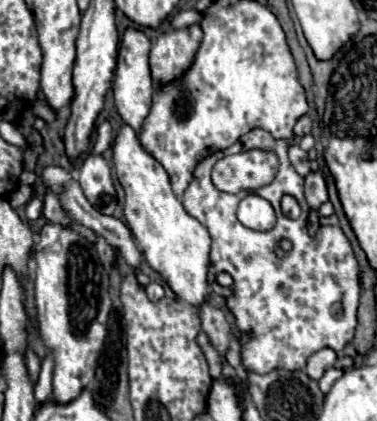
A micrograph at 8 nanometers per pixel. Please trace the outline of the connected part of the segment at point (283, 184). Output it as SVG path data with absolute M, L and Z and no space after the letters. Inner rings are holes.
M254 128L228 150L202 158L194 170L194 180L182 196L186 212L204 224L212 236L210 274L228 272L234 280L234 294L226 298L226 308L234 318L232 326L238 334L242 366L246 372L256 374L268 374L276 368L304 370L308 356L322 348L342 352L344 346L352 342L358 323L360 268L352 246L340 226L320 226L315 237L308 234L310 206L304 200L304 178L292 168L286 150L286 140L276 140L270 132ZM248 148L272 148L280 158L280 170L274 182L256 190L260 198L274 204L278 222L270 232L256 232L238 222L236 208L240 200L248 196L248 192L220 192L210 180L210 170L216 160ZM284 194L292 194L300 202L302 214L298 220L290 220L280 212L280 198ZM282 238L292 242L292 250L284 256L278 256L276 250ZM318 244L326 250L326 254Z

